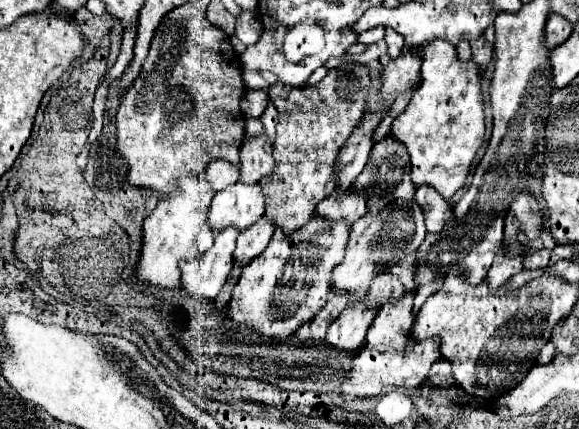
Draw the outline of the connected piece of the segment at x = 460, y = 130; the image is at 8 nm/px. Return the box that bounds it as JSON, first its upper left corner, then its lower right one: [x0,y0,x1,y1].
[393,39,485,199]

